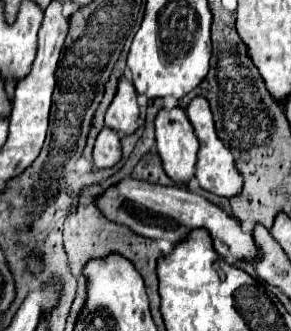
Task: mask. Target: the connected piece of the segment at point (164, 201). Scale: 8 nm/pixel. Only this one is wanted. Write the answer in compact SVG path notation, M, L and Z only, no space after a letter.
M127 178L117 186L109 188L103 196L99 196L97 206L105 216L109 216L109 220L127 226L145 238L163 238L177 244L183 242L191 230L205 228L213 240L215 252L221 258L233 256L235 260L253 262L259 254L259 248L253 238L253 230L243 230L241 222L229 216L221 206L209 202L199 194L189 192L187 188L159 186L159 184Z

